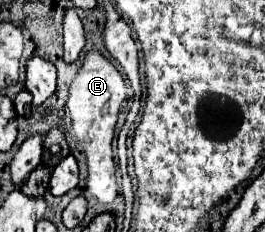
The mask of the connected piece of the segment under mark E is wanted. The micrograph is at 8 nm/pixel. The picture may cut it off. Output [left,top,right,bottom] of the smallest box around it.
[68,49,126,205]

